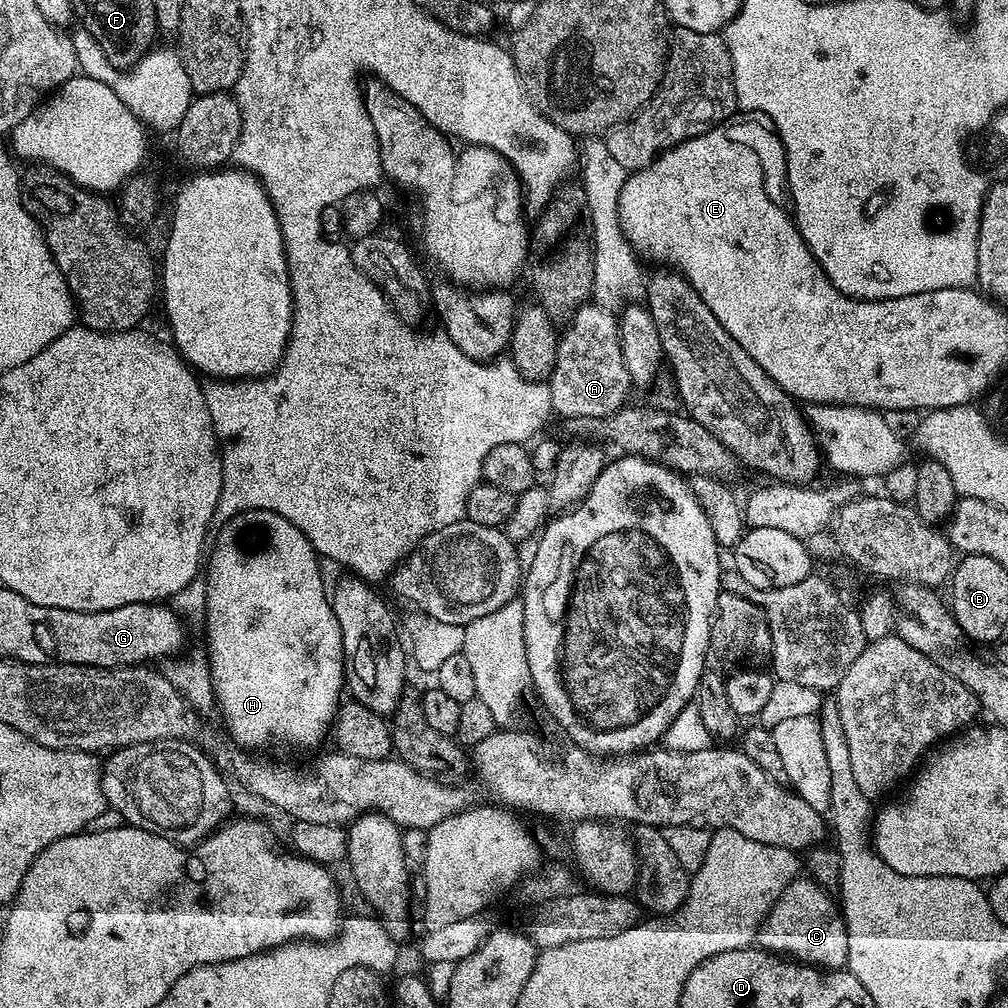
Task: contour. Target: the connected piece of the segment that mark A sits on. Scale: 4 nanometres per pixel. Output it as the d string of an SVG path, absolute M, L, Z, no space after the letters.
M595 302L586 303L567 321L559 337L554 370L547 385L552 411L557 417L564 416L565 421L578 418L599 420L625 407L627 400L624 399L633 383L622 358L620 326L617 317L612 314Z

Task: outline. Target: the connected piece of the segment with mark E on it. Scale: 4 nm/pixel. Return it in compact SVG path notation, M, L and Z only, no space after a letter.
M756 118L748 119L752 120L740 120L737 124L732 124L733 122L717 124L715 128L706 130L700 136L675 144L672 148L661 152L644 168L631 173L625 179L618 198L618 218L622 234L630 242L632 251L637 257L645 261L646 259L653 260L656 266L667 266L688 280L690 286L694 286L694 290L702 298L702 302L710 306L714 318L722 322L730 338L734 338L734 342L738 342L742 350L746 350L746 354L750 354L750 358L754 358L754 362L758 362L758 366L762 366L762 370L766 370L770 379L793 400L803 402L805 405L806 403L812 404L811 406L851 404L879 406L881 409L890 410L890 402L892 398L896 398L896 382L890 378L890 372L894 370L896 364L886 356L886 350L879 344L882 338L882 324L886 322L886 300L856 300L852 296L842 294L832 285L830 278L806 246L789 209L785 205L783 208L776 201L775 194L764 185L764 180L783 181L785 179L784 143L767 123Z

